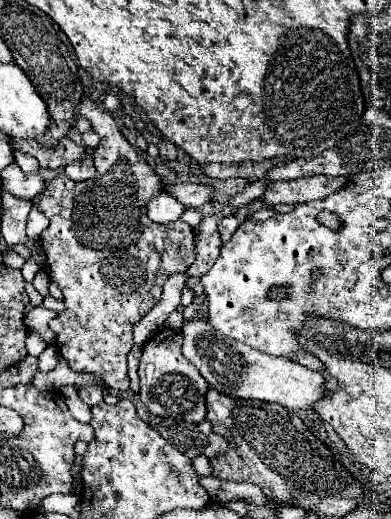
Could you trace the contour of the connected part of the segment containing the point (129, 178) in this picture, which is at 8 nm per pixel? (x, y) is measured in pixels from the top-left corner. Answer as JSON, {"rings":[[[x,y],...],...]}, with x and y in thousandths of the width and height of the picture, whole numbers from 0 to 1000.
{"rings":[[[230,189],[210,193],[205,220],[235,235],[240,254],[256,262],[256,281],[240,289],[246,339],[215,351],[184,351],[169,339],[148,339],[123,351],[92,389],[97,405],[128,424],[128,435],[107,447],[102,462],[123,493],[123,528],[159,559],[169,586],[164,601],[128,617],[128,636],[143,644],[143,667],[184,713],[251,721],[286,751],[327,751],[322,682],[343,663],[338,632],[404,586],[425,536],[450,524],[476,524],[491,513],[501,497],[496,443],[476,428],[399,432],[379,420],[373,393],[414,366],[409,343],[348,285],[327,277],[286,220],[251,212]]]}

